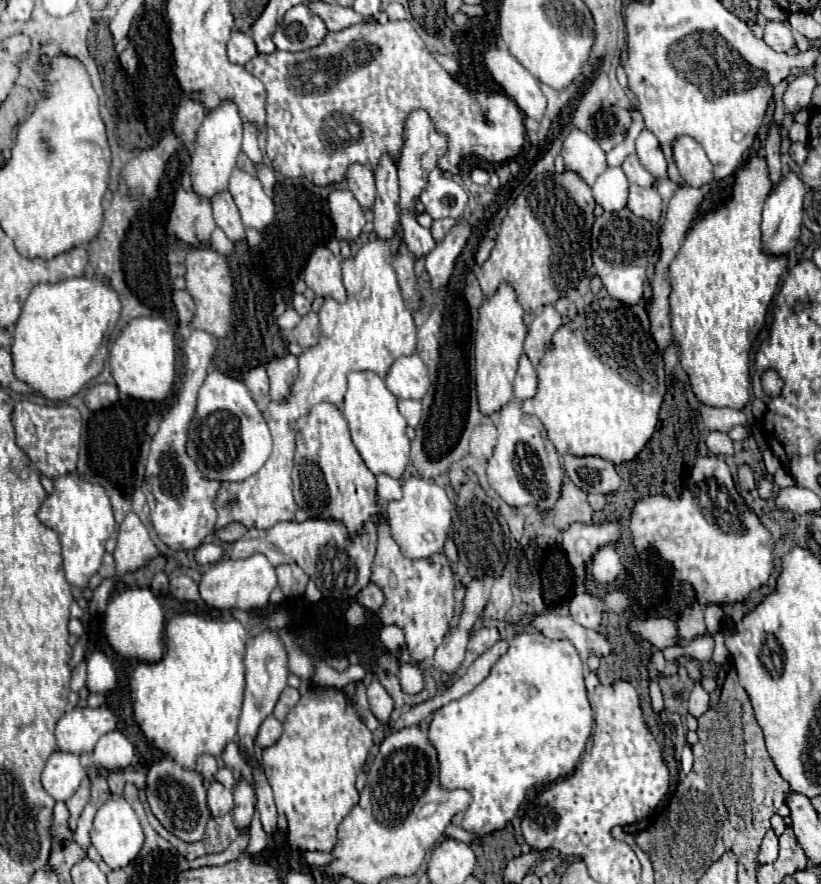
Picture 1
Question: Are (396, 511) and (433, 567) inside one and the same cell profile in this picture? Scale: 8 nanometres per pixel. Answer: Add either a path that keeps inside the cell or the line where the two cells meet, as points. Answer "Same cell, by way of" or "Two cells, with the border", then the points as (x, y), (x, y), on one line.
Two cells, with the border (385, 517), (390, 527), (390, 534), (405, 557), (419, 560), (428, 559), (435, 553), (444, 553)

